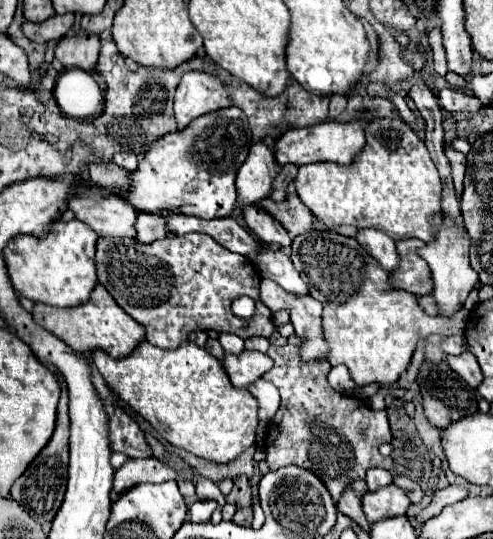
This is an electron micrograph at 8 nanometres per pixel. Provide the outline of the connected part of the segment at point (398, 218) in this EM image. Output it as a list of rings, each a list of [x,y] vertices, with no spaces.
[[[399,117],[379,119],[377,135],[369,133],[365,151],[351,165],[315,163],[299,167],[295,191],[327,229],[353,225],[357,229],[383,231],[395,241],[415,237],[429,243],[443,221],[439,171],[423,139]]]

